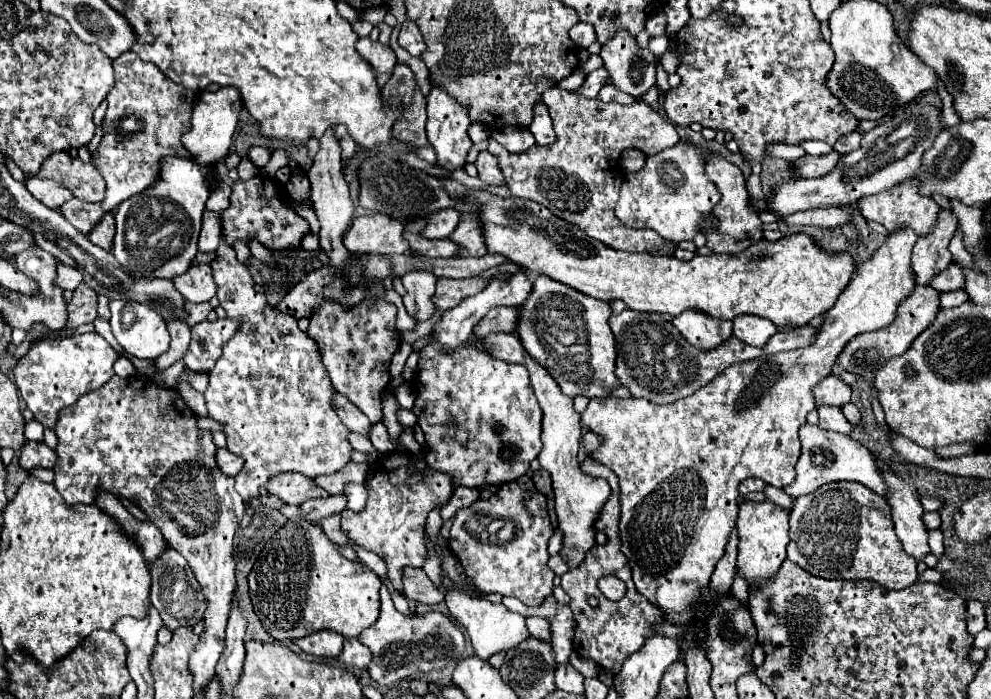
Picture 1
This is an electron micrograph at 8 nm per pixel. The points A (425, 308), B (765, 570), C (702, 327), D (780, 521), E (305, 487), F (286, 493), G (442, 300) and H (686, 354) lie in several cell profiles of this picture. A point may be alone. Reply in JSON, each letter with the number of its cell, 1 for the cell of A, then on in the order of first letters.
{"A":1,"B":2,"C":3,"D":2,"E":4,"F":4,"G":5,"H":6}

